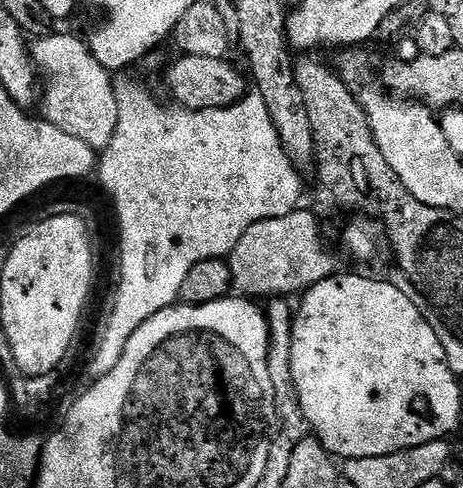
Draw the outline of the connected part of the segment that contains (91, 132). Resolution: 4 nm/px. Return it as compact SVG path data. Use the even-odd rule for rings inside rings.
M51 33L35 38L30 47L30 56L34 59L34 66L44 80L40 91L40 107L42 103L41 118L56 125L60 133L68 133L68 137L76 137L84 141L95 151L101 152L112 141L116 133L117 101L114 92L115 80L110 79L111 72L90 52L90 44L85 38L77 39L74 35L58 35Z

